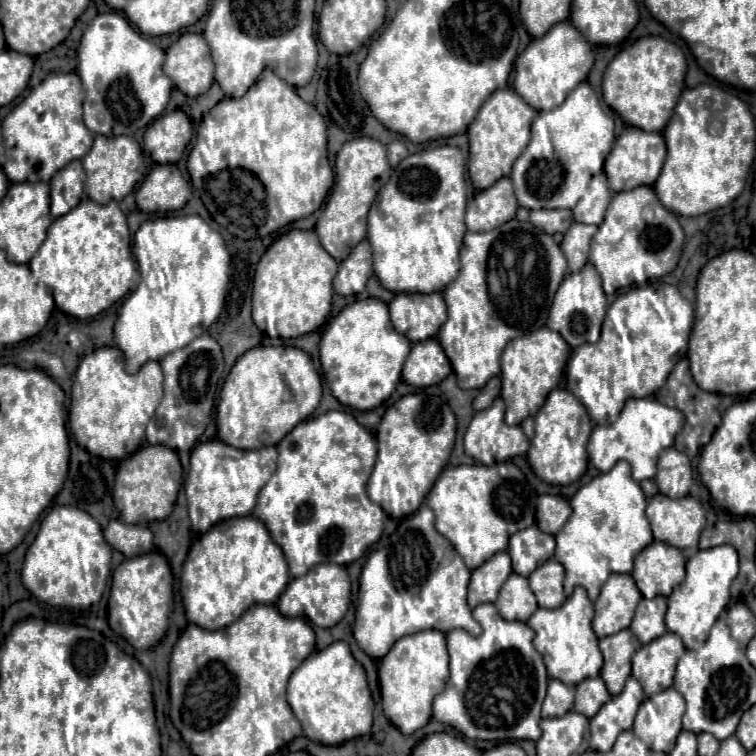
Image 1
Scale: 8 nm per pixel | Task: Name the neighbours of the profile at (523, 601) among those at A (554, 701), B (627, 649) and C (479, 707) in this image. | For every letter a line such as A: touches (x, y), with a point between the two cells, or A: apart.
A: apart
B: apart
C: touches (504, 618)

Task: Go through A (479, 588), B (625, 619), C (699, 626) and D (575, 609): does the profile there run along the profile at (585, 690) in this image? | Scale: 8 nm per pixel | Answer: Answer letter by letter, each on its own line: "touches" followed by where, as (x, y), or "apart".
A: apart
B: apart
C: apart
D: touches (585, 679)

